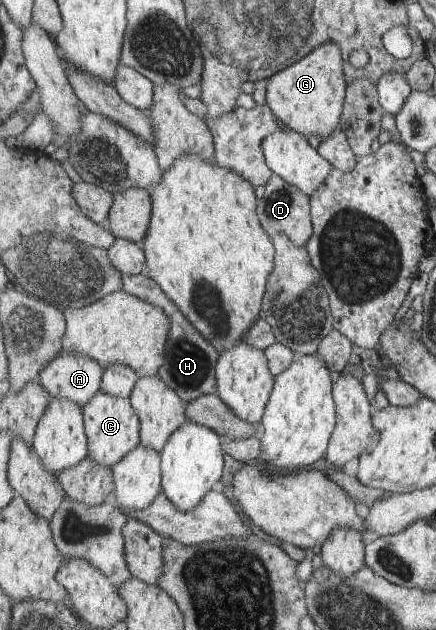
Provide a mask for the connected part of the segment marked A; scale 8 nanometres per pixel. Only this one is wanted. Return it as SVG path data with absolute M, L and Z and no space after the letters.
M61 352L43 369L40 383L52 398L73 400L85 408L85 404L100 392L104 370L97 360L89 356Z

